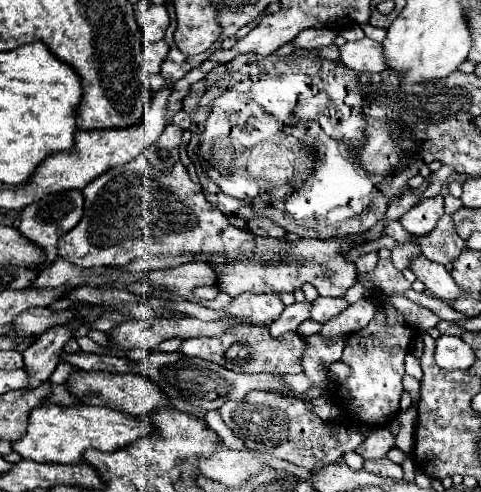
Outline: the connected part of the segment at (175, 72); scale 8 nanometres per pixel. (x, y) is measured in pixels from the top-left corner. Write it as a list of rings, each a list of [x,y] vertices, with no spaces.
[[[165,32],[165,42],[169,44],[169,54],[167,54],[165,62],[161,64],[161,76],[163,76],[169,84],[173,84],[173,82],[177,82],[179,78],[183,78],[191,66],[189,66],[189,58],[185,58],[185,56],[181,58],[181,52],[179,52],[177,46],[173,44],[173,34],[167,34],[167,32]]]

